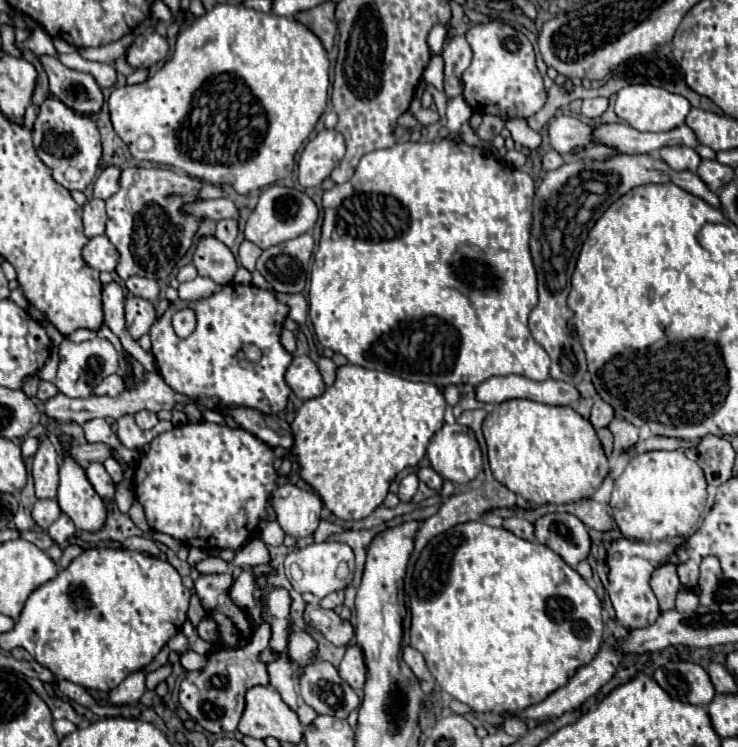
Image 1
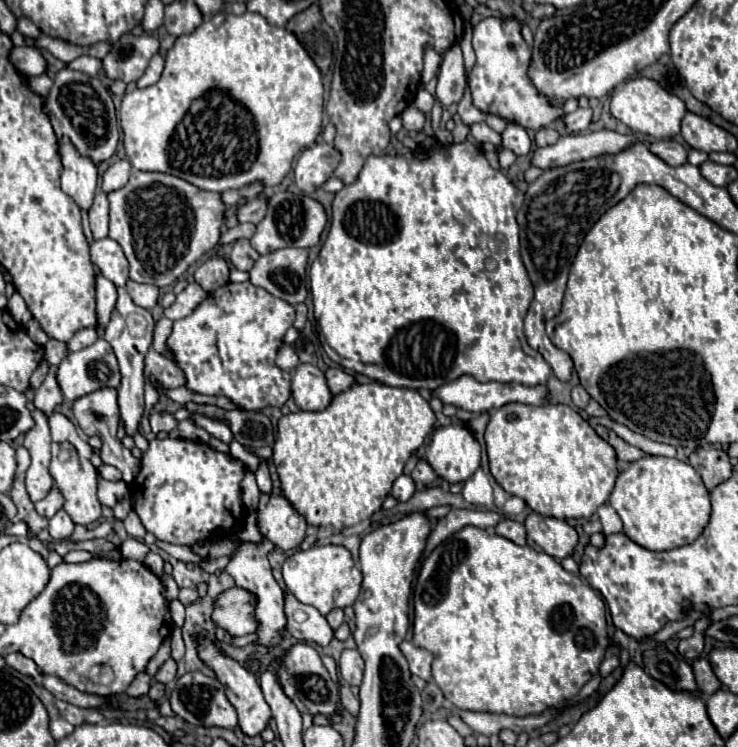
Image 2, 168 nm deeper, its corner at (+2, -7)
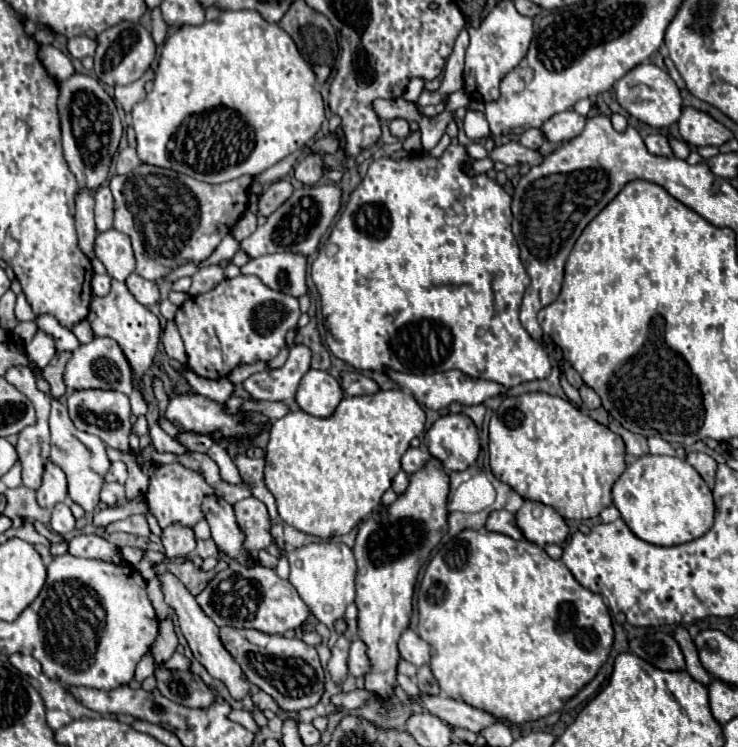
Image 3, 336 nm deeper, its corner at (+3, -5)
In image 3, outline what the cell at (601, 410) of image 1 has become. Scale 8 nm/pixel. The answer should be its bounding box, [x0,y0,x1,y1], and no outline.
[580,386,600,408]

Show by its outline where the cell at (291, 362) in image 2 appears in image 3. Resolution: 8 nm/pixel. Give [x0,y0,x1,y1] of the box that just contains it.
[226,362,268,386]

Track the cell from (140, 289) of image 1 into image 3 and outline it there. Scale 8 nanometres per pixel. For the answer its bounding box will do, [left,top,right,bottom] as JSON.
[126,274,160,306]

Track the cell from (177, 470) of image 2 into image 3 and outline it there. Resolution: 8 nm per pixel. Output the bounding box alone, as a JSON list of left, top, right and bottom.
[146,464,212,528]

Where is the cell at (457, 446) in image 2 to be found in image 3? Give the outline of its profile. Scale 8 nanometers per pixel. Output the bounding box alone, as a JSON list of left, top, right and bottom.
[426,414,480,470]

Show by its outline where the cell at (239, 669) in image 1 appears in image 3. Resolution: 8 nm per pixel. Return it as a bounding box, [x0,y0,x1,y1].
[156,668,214,708]

